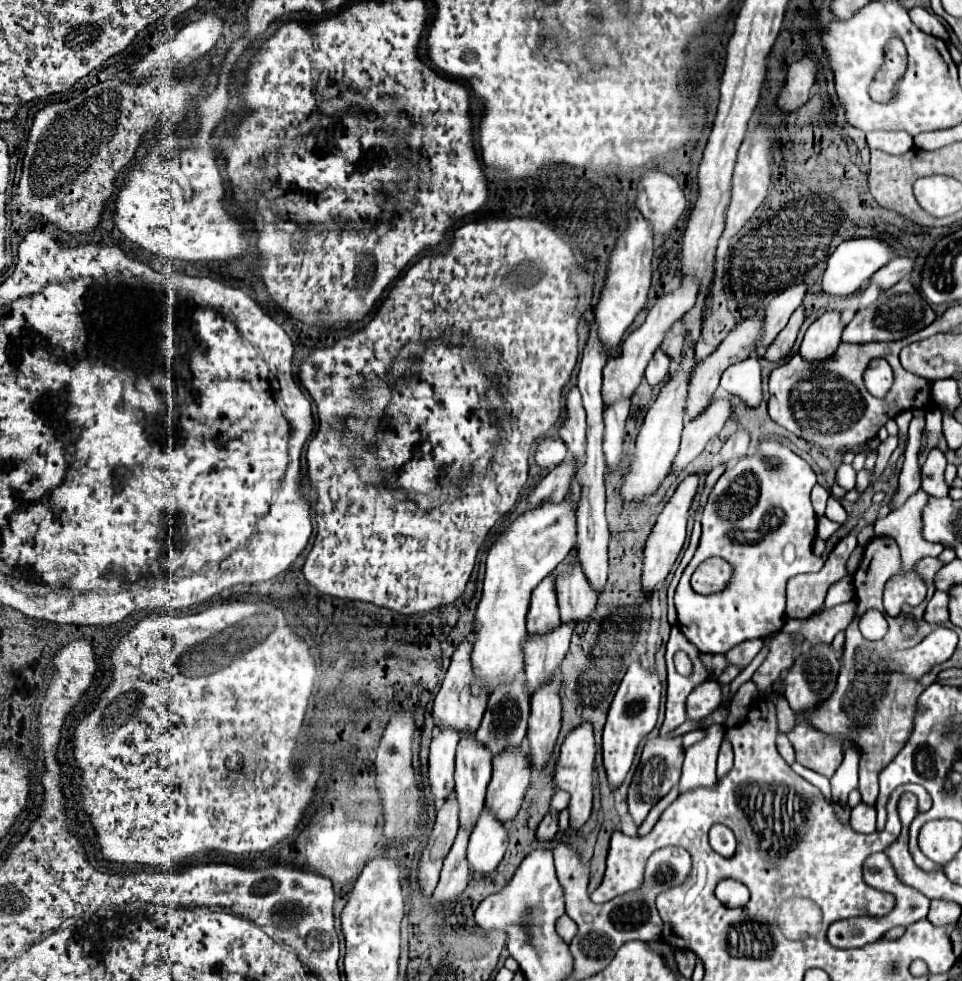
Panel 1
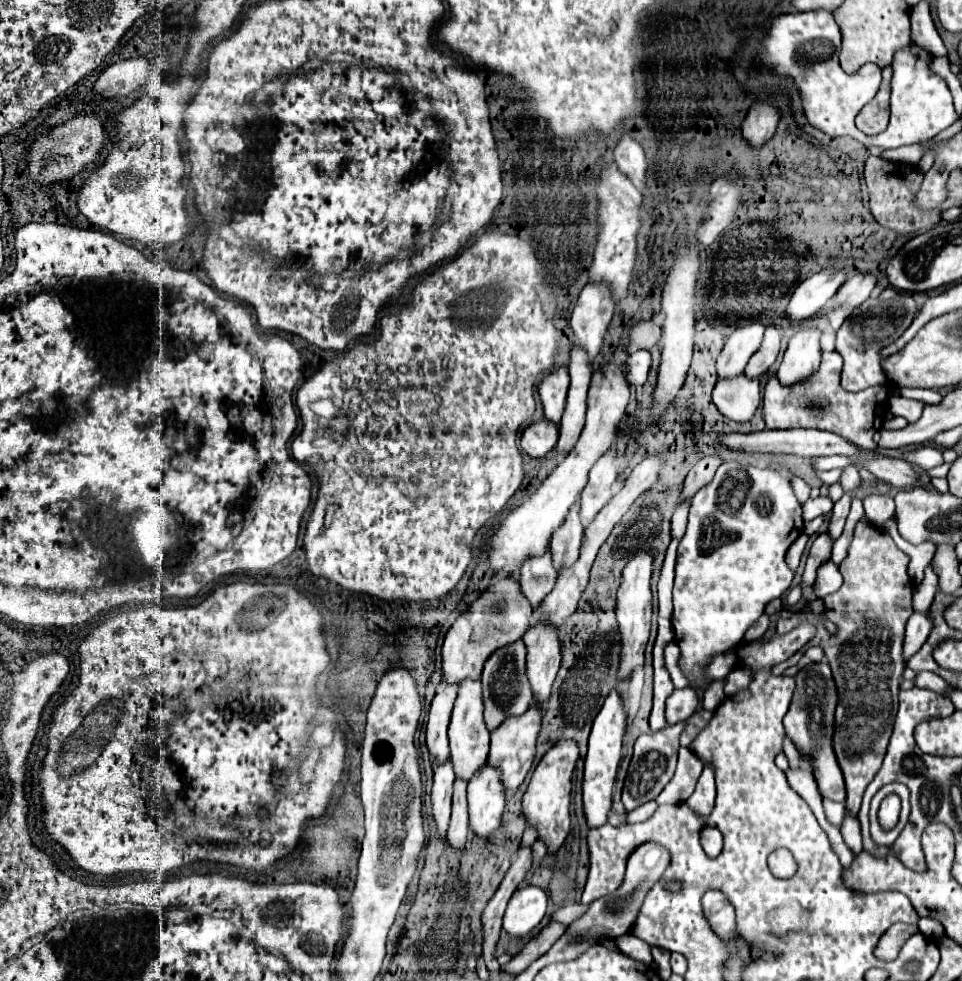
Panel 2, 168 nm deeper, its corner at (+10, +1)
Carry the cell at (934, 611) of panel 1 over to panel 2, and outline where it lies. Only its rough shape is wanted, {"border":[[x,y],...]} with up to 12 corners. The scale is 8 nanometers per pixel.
{"border":[[914,612],[906,624],[904,660],[922,648],[932,622]]}

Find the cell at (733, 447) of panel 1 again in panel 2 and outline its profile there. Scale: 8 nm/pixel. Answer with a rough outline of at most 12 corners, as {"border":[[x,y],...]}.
{"border":[[704,456],[686,476],[680,502],[710,484],[718,456]]}

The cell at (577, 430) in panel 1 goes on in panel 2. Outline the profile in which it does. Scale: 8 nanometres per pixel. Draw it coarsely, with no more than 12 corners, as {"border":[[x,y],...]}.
{"border":[[566,368],[538,384],[544,416],[560,422],[568,392]]}

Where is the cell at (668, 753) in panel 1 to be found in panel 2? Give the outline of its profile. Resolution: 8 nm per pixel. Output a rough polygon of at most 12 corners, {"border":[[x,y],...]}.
{"border":[[684,722],[636,740],[622,802],[628,812],[672,780]]}

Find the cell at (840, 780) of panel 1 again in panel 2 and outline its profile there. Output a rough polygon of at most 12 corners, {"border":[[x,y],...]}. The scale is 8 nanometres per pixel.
{"border":[[824,802],[826,820],[842,826],[844,804]]}

